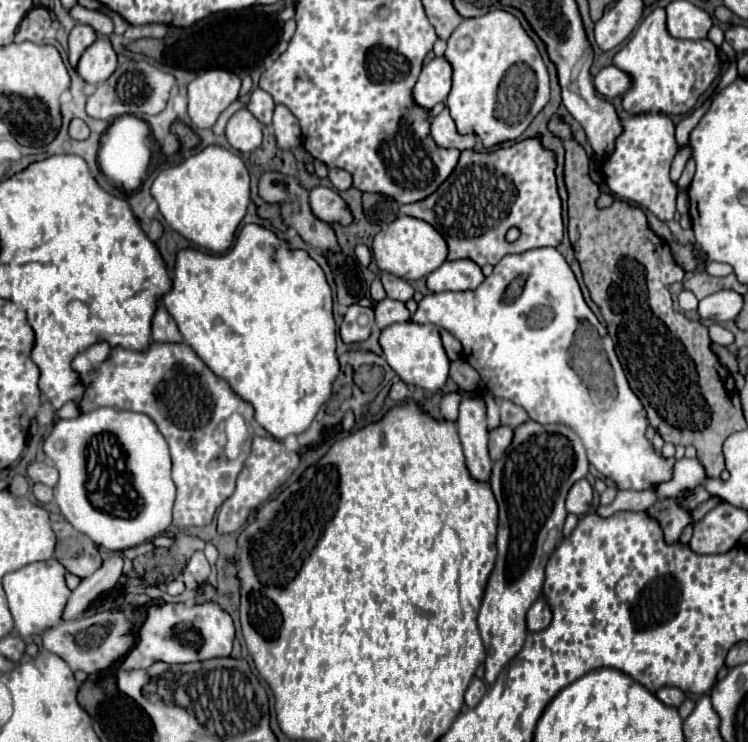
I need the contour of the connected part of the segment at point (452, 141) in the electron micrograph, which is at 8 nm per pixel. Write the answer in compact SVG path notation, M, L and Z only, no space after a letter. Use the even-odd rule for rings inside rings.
M444 109L438 117L434 117L430 121L430 131L432 131L432 139L436 141L438 147L456 147L456 149L464 151L464 149L472 149L476 145L474 135L458 135L448 109Z

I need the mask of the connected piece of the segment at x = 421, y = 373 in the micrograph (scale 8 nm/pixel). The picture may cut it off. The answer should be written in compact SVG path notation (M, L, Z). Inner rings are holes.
M408 321L394 323L382 331L380 345L384 349L384 357L388 365L398 373L398 377L404 383L422 387L426 391L438 391L446 383L450 359L446 357L446 351L440 339L440 329L436 325L432 323L418 325L418 323L408 323Z

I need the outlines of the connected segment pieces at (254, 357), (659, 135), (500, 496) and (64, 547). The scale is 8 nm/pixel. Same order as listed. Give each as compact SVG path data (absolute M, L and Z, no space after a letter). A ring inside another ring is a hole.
M244 225L234 247L228 249L228 253L224 255L210 255L210 253L202 253L198 249L184 249L178 253L176 257L176 269L174 269L174 285L172 291L166 293L162 297L162 305L168 309L168 313L174 317L174 321L178 323L178 329L184 337L184 343L190 345L194 349L194 353L222 379L228 381L230 389L244 401L248 401L254 407L254 419L278 441L286 439L288 435L300 435L304 433L312 419L316 417L318 409L330 399L332 395L332 383L340 373L340 363L336 357L336 325L334 325L334 317L332 317L332 291L326 283L324 271L320 269L320 265L316 261L310 259L310 255L302 249L290 251L288 243L278 239L272 231L258 227L258 225Z
M642 113L642 115L632 115L628 119L622 119L622 133L614 141L614 151L602 161L602 175L618 199L628 199L628 203L638 205L642 209L652 211L660 221L672 221L676 213L676 193L678 187L670 179L670 163L678 151L676 139L674 139L674 123L668 115L664 113Z
M528 419L524 425L514 429L514 439L506 449L504 457L498 459L492 467L490 487L500 507L500 523L498 523L498 557L496 567L488 579L488 587L484 593L484 601L478 613L478 627L486 647L486 683L492 685L500 673L500 669L522 649L526 639L526 613L530 605L540 597L544 585L544 565L550 555L556 551L556 545L562 541L562 527L566 519L566 495L568 489L588 475L588 459L586 449L580 437L568 425L540 425Z
M50 513L50 519L52 529L56 533L54 559L60 561L72 575L80 579L90 577L102 565L98 547L92 543L90 537L72 529L72 525L68 525L68 521L62 515Z

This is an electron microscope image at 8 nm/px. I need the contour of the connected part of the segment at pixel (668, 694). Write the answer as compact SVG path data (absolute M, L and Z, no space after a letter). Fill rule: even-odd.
M664 687L664 689L658 689L656 691L656 697L666 703L666 705L672 705L672 707L680 707L680 703L686 699L686 693L682 689L676 689L676 687Z

